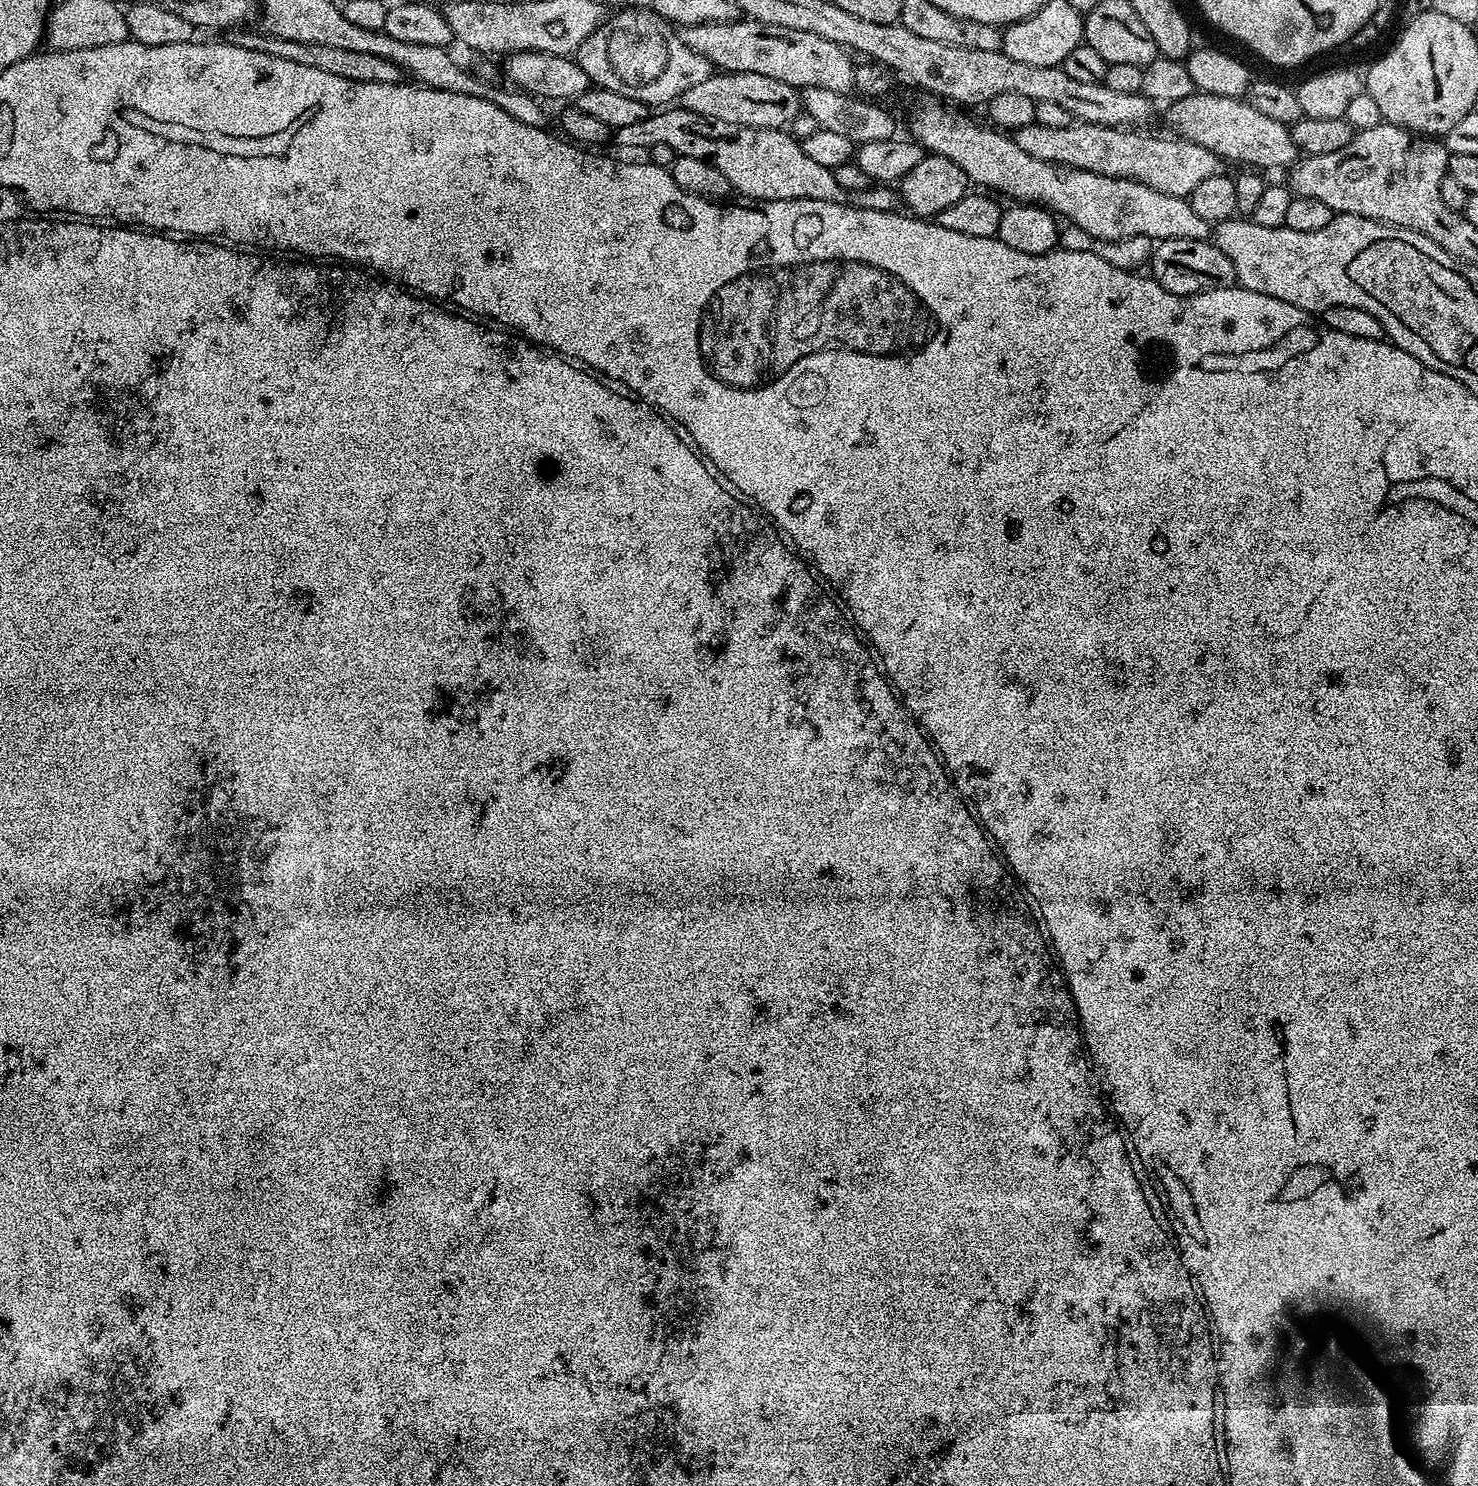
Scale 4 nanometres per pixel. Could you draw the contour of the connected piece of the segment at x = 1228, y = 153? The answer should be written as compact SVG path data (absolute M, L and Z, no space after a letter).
M1197 90L1190 98L1182 98L1178 102L1167 105L1165 112L1168 113L1165 114L1164 120L1173 128L1171 131L1177 137L1194 142L1198 146L1206 146L1206 150L1210 150L1225 162L1233 160L1234 163L1244 164L1240 166L1247 166L1252 170L1265 170L1264 168L1284 170L1295 164L1298 159L1298 149L1291 127L1277 122L1275 118L1269 118L1267 114L1261 114L1259 110L1254 110L1254 106L1250 106L1247 99L1215 96Z

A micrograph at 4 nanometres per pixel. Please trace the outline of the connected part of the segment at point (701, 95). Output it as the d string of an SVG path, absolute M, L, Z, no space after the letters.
M726 72L713 74L706 82L691 83L678 96L679 107L694 110L702 118L714 118L718 122L734 122L751 128L787 129L802 112L802 96L794 86L778 82L778 78L766 78L766 74Z

